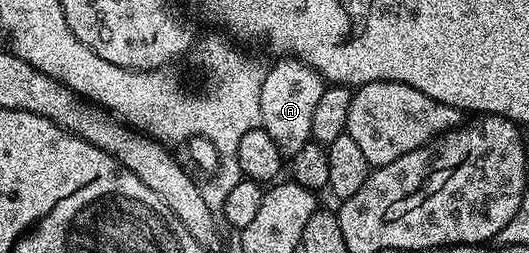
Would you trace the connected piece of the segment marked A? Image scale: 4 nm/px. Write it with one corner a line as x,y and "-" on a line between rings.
283,56
275,60
272,66
266,67
261,84
261,129
269,132
273,144
277,144
277,148
285,156
297,153
301,148
305,148
307,142
312,141
313,112
317,112
317,104
321,100
321,92
324,88
325,79
313,67
306,66
298,58

